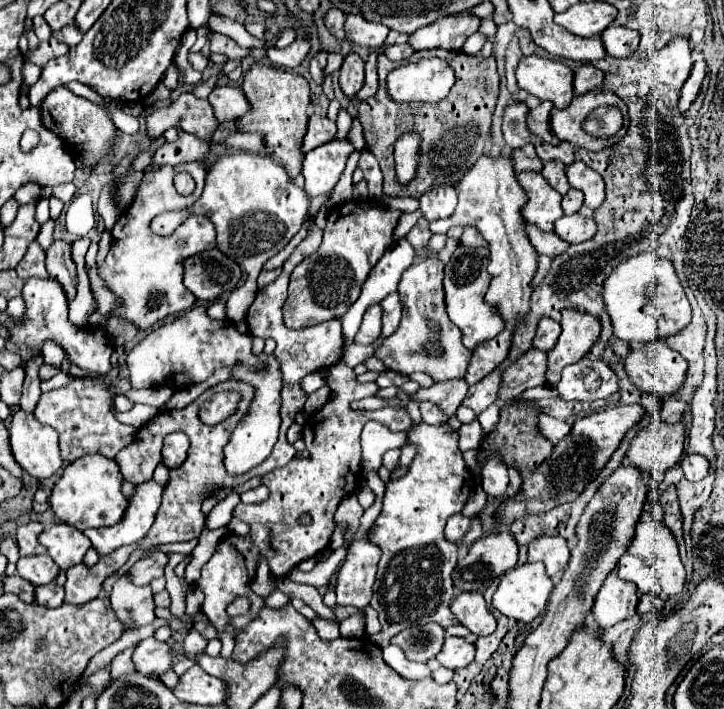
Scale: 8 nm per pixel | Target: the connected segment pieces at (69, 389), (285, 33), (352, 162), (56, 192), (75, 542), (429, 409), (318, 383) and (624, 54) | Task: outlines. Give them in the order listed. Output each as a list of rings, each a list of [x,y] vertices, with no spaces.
[[[80,377],[70,385],[42,393],[34,417],[54,427],[60,435],[60,453],[64,461],[74,461],[86,453],[102,453],[110,459],[136,437],[136,427],[122,425],[114,419],[110,381],[106,377]]]
[[[287,27],[286,29],[284,29],[279,34],[278,40],[275,43],[274,48],[282,49],[294,42],[296,38],[295,31],[296,29],[294,27]]]
[[[356,151],[348,157],[346,169],[344,169],[340,181],[336,183],[336,187],[332,189],[332,193],[328,197],[332,205],[340,205],[340,203],[346,203],[346,201],[352,199],[352,173],[354,173],[354,169],[358,165],[358,157],[360,157],[360,153],[356,153]]]
[[[73,183],[57,185],[53,188],[53,195],[59,198],[63,203],[72,201],[77,189]]]
[[[56,523],[40,533],[38,541],[48,549],[48,555],[58,563],[62,571],[82,563],[86,551],[92,547],[88,537],[72,525]]]
[[[422,401],[420,403],[420,413],[422,413],[422,421],[428,423],[428,425],[440,425],[440,423],[446,421],[446,417],[438,409],[438,405],[434,405],[430,401]]]
[[[312,373],[312,375],[306,375],[302,379],[302,387],[308,391],[308,393],[314,393],[316,389],[324,387],[326,385],[326,379],[320,375],[320,373]]]
[[[610,25],[602,35],[600,35],[604,49],[608,55],[618,57],[618,59],[628,59],[630,55],[636,53],[638,43],[640,43],[640,33],[626,29],[626,27],[614,27]]]

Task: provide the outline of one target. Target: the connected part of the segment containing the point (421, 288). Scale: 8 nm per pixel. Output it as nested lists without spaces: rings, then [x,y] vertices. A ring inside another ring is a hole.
[[[440,259],[420,261],[404,271],[404,277],[398,285],[400,301],[404,307],[402,321],[396,333],[392,333],[392,337],[386,337],[374,353],[384,363],[386,369],[402,375],[422,371],[428,373],[434,379],[434,383],[464,377],[472,351],[464,349],[462,333],[446,313],[442,279],[444,279],[444,263]]]

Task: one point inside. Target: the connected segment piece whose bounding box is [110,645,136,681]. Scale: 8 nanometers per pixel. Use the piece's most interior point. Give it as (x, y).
(122, 664)

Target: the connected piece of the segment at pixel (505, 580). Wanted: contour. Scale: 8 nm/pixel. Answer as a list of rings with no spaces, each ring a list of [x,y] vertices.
[[[526,563],[526,565],[514,567],[512,571],[508,571],[502,577],[502,581],[494,593],[494,599],[492,599],[492,607],[498,609],[508,619],[516,619],[520,623],[532,623],[536,617],[540,617],[544,613],[548,595],[552,589],[554,589],[554,583],[546,575],[544,565],[542,563]]]

